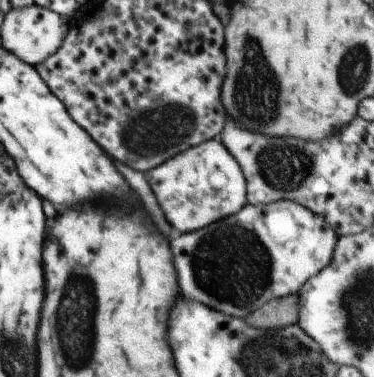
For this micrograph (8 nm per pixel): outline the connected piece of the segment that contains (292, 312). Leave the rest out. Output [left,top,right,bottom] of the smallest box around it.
[244,294,299,330]

